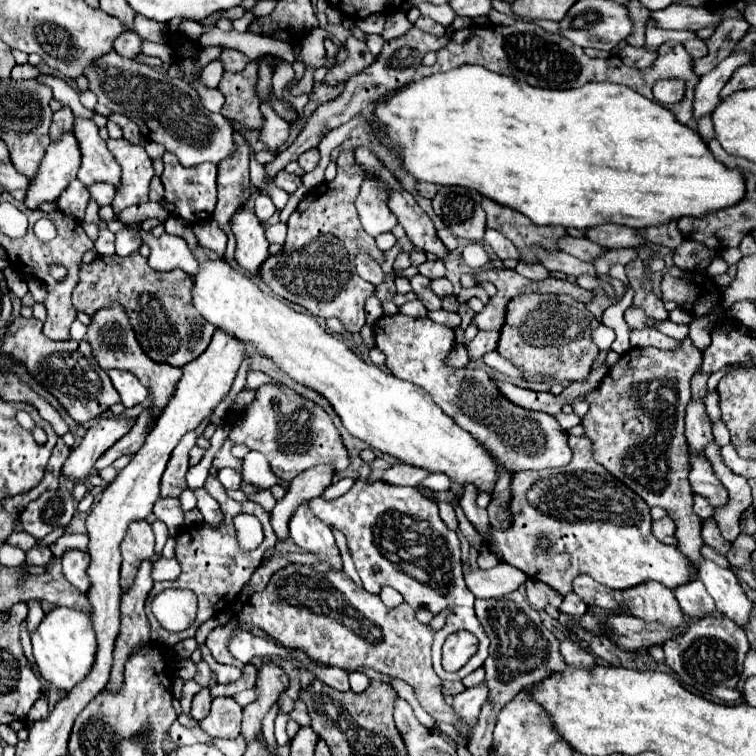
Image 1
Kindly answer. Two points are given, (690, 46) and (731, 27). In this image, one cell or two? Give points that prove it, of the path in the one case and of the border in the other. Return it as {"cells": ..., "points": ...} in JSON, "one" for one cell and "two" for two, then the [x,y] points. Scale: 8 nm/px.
{"cells":"two","points":[[693,60],[704,58],[708,54],[709,47],[707,46],[706,41]]}

